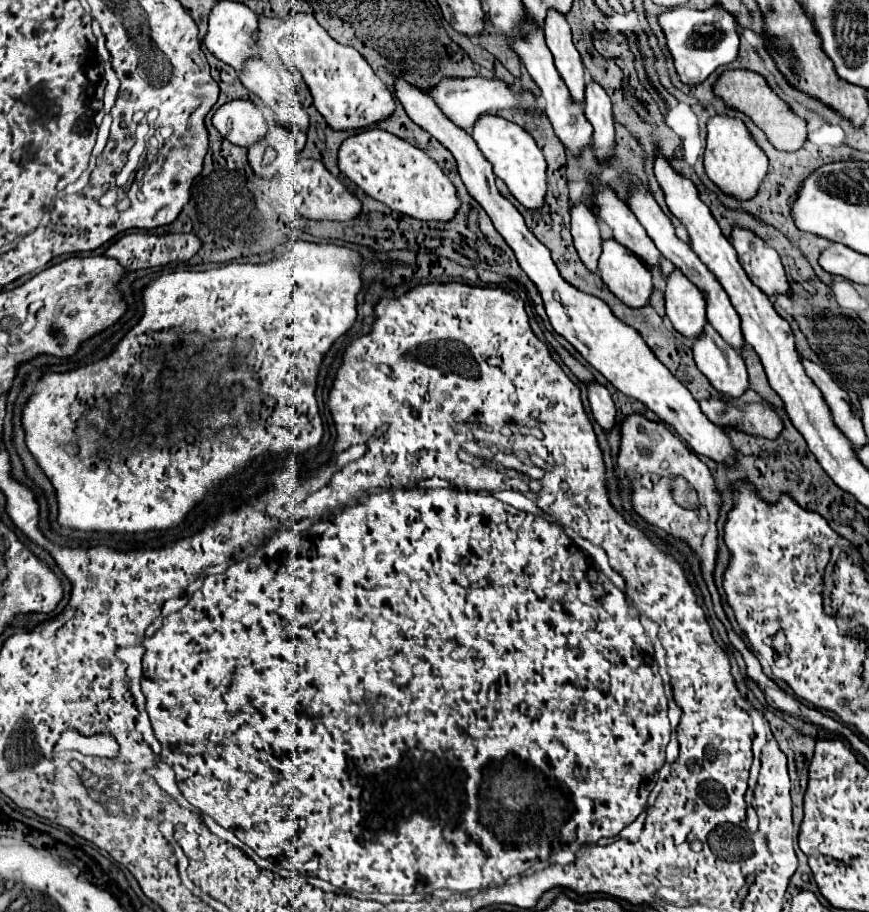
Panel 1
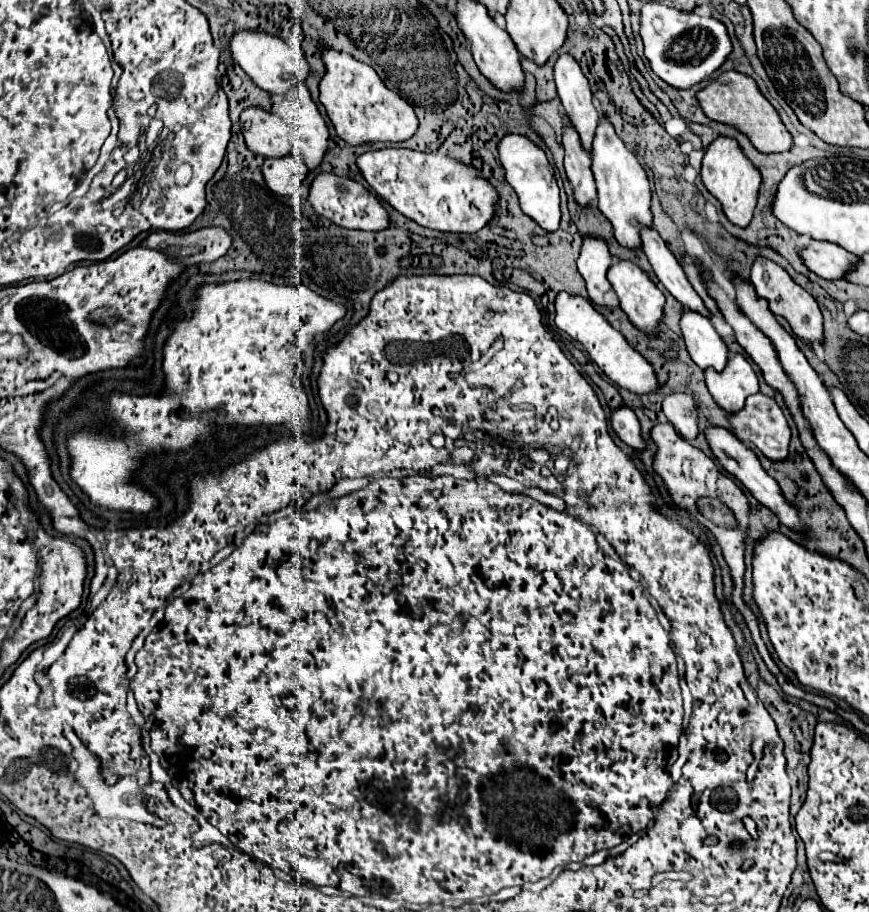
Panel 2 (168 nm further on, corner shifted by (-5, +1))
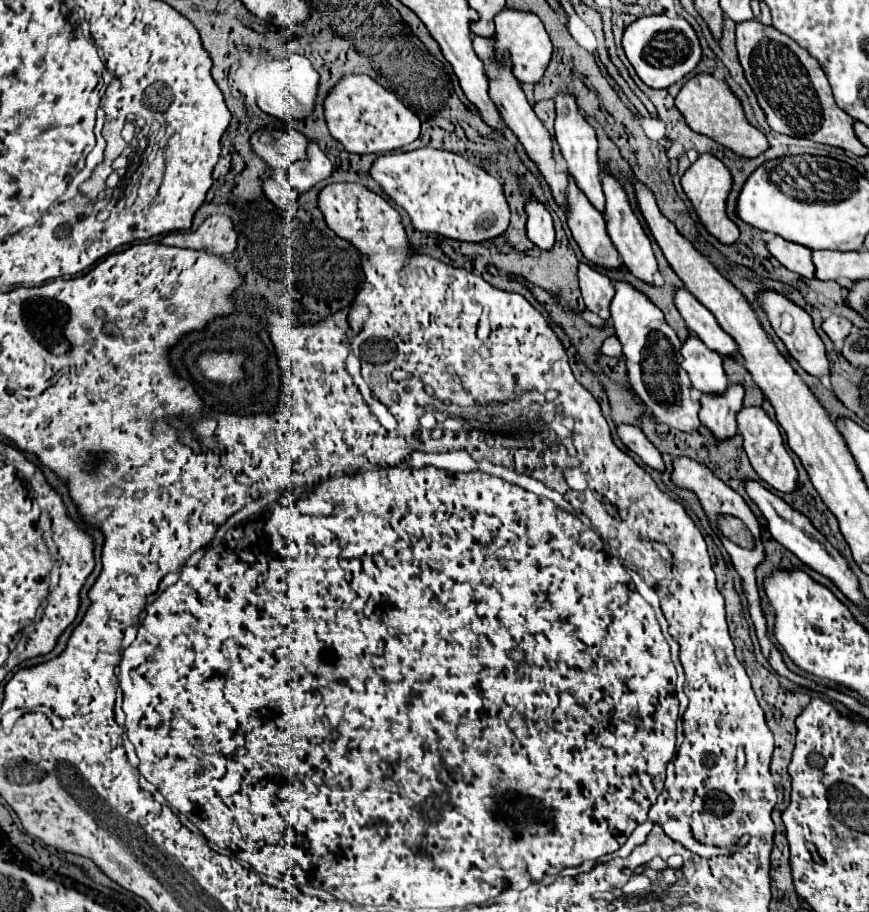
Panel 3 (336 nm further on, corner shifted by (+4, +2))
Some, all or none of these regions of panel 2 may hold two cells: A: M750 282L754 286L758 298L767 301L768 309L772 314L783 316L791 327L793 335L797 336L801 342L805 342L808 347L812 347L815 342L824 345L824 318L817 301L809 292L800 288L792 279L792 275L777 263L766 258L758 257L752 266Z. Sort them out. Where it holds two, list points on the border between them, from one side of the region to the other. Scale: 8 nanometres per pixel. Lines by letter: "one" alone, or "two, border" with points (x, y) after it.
A: one

